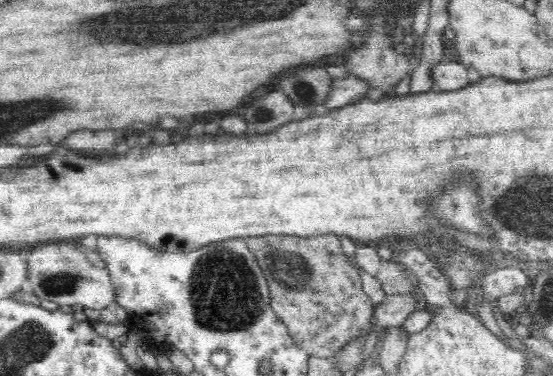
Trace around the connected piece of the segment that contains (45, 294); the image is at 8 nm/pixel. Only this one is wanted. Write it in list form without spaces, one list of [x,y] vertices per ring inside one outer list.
[[[63,239],[63,241],[47,241],[47,243],[39,243],[37,247],[31,245],[31,249],[27,249],[31,253],[26,254],[29,266],[29,282],[34,287],[33,292],[43,301],[53,301],[61,305],[81,305],[87,309],[105,309],[109,305],[113,305],[119,299],[119,286],[113,282],[107,260],[103,256],[103,252],[97,247],[89,247],[85,245],[81,239]]]

